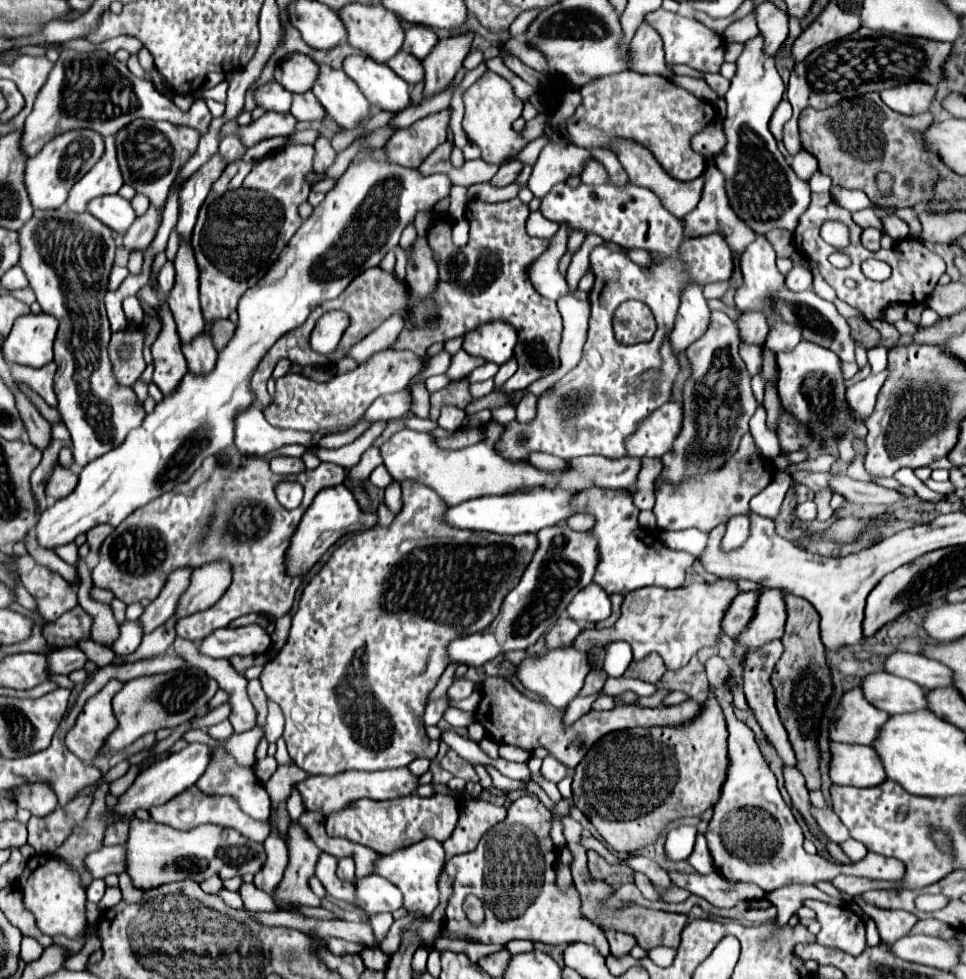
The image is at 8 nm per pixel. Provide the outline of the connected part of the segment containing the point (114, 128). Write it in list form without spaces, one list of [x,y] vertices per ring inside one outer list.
[[[61,49],[61,57],[55,63],[45,87],[41,89],[31,115],[25,121],[21,135],[21,153],[25,159],[35,157],[45,143],[71,129],[93,129],[101,137],[115,135],[129,121],[145,117],[153,121],[169,121],[179,126],[191,127],[199,135],[205,135],[213,115],[203,101],[195,101],[189,111],[183,113],[169,97],[159,93],[151,81],[137,79],[125,63],[103,51],[79,53],[73,49]]]

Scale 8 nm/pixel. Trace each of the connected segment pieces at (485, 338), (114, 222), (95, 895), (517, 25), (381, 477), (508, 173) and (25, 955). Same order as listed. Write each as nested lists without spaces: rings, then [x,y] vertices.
[[[493,321],[465,335],[463,351],[473,357],[503,365],[513,357],[513,347],[517,343],[517,331],[503,321]]]
[[[105,195],[105,197],[97,197],[89,203],[89,213],[93,217],[97,217],[103,225],[107,225],[109,229],[117,231],[117,233],[127,233],[127,229],[133,225],[133,221],[137,219],[131,201],[123,199],[121,195]]]
[[[91,881],[91,885],[87,887],[87,899],[91,903],[97,903],[105,893],[105,881]]]
[[[531,9],[523,12],[515,21],[511,24],[509,31],[512,37],[526,32],[532,21],[539,15],[540,9]]]
[[[379,465],[379,467],[371,473],[369,481],[371,481],[375,487],[379,487],[379,489],[387,489],[387,487],[389,487],[389,483],[393,481],[393,477],[387,473],[387,469],[385,469],[383,465]]]
[[[511,161],[511,163],[503,163],[499,167],[499,171],[493,175],[493,179],[489,181],[491,187],[507,187],[509,183],[515,181],[515,177],[519,175],[523,163],[521,161]]]
[[[23,937],[23,941],[21,941],[21,959],[25,963],[29,963],[33,959],[39,959],[41,955],[43,955],[41,943],[37,939],[33,939],[33,937]]]

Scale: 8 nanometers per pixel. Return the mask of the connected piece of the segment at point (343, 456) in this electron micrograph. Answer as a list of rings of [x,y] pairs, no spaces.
[[[375,421],[359,439],[355,439],[353,443],[341,447],[341,449],[323,449],[317,447],[315,453],[321,457],[321,461],[331,461],[331,463],[339,463],[343,467],[351,467],[353,463],[359,461],[361,453],[371,447],[371,443],[381,435],[381,431],[387,427],[385,421]]]

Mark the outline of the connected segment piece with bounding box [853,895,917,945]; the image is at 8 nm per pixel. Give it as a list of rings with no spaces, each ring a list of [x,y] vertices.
[[[855,895],[853,901],[863,909],[865,915],[869,915],[879,929],[881,941],[889,945],[889,941],[897,941],[899,937],[907,935],[911,931],[911,927],[917,923],[917,917],[909,911],[901,911],[901,909],[879,909],[871,903],[867,903],[861,895]]]

